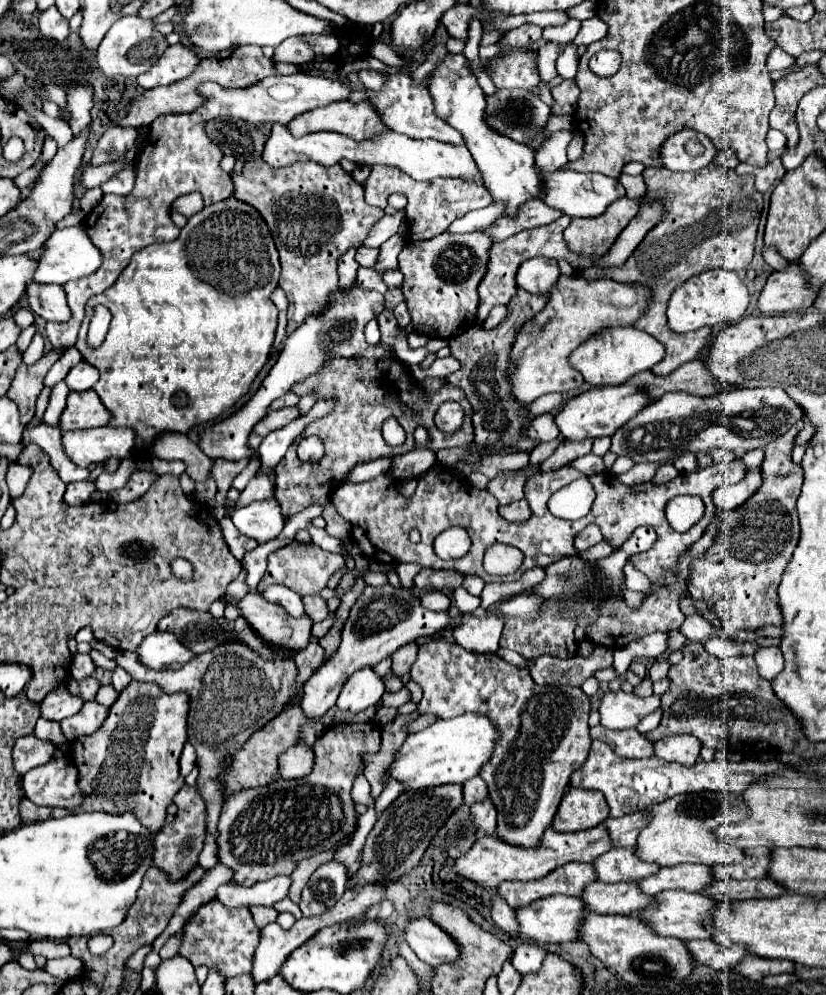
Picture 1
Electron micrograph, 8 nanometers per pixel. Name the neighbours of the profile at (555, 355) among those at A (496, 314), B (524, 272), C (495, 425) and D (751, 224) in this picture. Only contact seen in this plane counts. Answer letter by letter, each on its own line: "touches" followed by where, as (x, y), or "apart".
A: apart
B: touches (554, 285)
C: touches (510, 353)
D: touches (623, 283)

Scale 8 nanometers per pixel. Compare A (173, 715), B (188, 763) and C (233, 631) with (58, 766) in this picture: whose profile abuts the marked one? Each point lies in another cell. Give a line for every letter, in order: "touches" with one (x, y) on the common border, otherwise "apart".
A: touches (78, 788)
B: apart
C: apart

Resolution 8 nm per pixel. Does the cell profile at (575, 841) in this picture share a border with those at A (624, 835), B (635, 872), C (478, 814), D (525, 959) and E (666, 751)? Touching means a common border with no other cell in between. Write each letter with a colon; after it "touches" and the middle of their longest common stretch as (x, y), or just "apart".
A: touches (607, 835)
B: touches (600, 854)
C: touches (488, 834)
D: apart
E: apart

